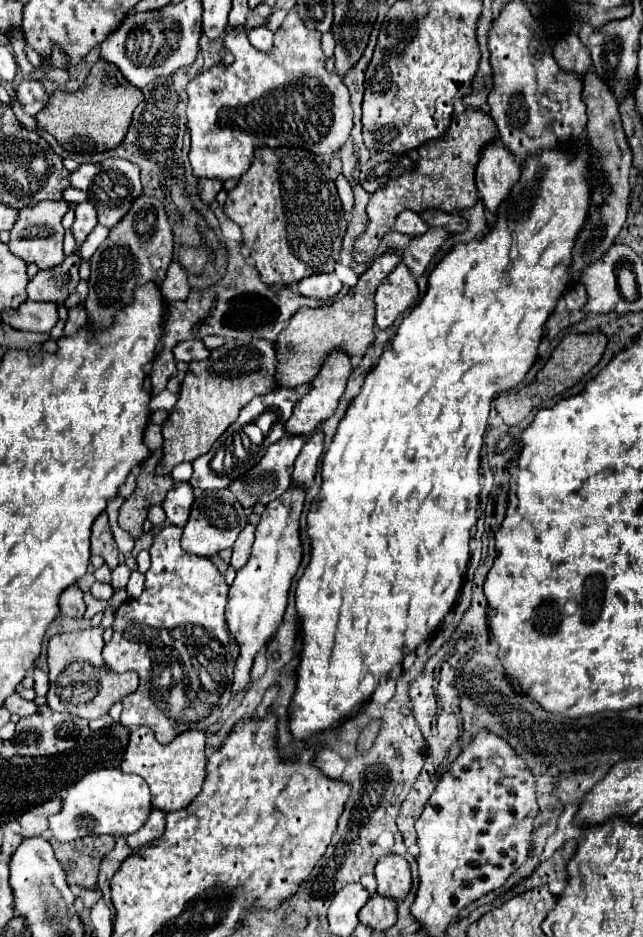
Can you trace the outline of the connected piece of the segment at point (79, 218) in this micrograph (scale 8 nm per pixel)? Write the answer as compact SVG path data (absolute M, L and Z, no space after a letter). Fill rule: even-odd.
M78 203L76 205L76 221L72 225L72 235L76 239L76 245L80 247L84 243L84 239L90 235L90 231L96 227L98 217L94 207L90 207L90 203Z

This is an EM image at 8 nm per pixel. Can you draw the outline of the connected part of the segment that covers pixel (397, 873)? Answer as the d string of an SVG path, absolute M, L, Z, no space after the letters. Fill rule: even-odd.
M384 855L378 859L374 867L376 879L378 879L378 893L390 897L390 899L404 899L404 895L410 891L412 877L410 877L410 865L400 855Z

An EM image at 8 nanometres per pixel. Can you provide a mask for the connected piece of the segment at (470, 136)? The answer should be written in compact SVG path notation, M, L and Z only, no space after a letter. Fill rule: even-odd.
M468 107L460 115L454 113L450 127L444 131L444 135L438 139L426 141L420 147L420 159L412 171L406 171L398 179L390 179L384 187L372 193L370 203L366 207L368 227L366 227L366 233L356 241L352 249L352 257L358 263L370 263L376 257L376 249L382 235L394 227L396 217L404 209L422 213L430 207L438 207L442 211L458 213L462 209L472 207L478 201L474 173L480 161L480 153L486 145L494 143L496 139L498 139L498 129L490 113L476 107Z

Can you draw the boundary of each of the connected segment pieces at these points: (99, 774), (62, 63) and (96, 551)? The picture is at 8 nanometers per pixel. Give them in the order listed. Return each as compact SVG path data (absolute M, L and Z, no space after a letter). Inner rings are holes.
M100 769L84 775L70 789L63 789L58 796L64 801L62 811L50 817L50 831L58 841L74 841L86 835L132 835L138 831L150 811L150 789L144 779L122 769Z
M56 45L52 47L51 65L56 68L66 69L69 67L69 62L63 51Z
M100 513L100 517L92 525L90 551L92 551L92 555L100 555L106 561L106 565L110 567L110 571L114 571L120 563L120 553L118 553L118 547L114 543L112 531L108 527L106 513Z

